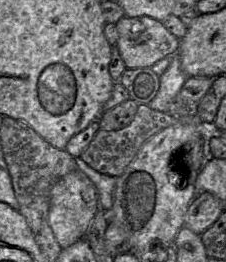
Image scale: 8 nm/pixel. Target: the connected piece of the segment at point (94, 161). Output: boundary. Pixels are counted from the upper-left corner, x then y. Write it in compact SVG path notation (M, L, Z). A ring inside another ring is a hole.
M147 104L139 105L133 120L126 127L113 131L99 129L80 157L99 173L119 177L149 138L179 121L179 117L151 109Z

